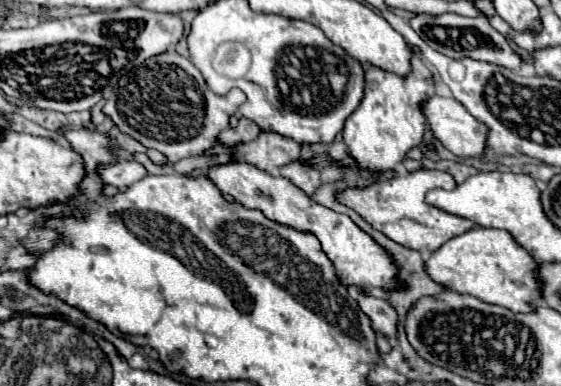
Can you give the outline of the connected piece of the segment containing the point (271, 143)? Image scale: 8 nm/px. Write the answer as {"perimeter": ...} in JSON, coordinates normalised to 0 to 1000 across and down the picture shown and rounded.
{"perimeter":[[[467,339],[460,350],[460,360],[421,381],[417,402],[439,402],[446,427],[456,427],[460,438],[481,443],[488,433],[528,417],[535,407],[535,376],[520,360],[510,360],[510,355],[499,365],[496,350]]]}

